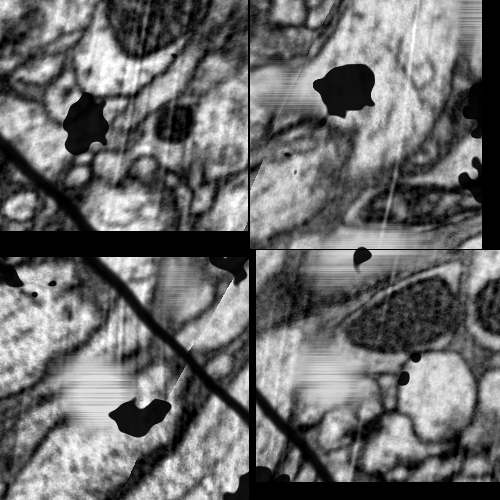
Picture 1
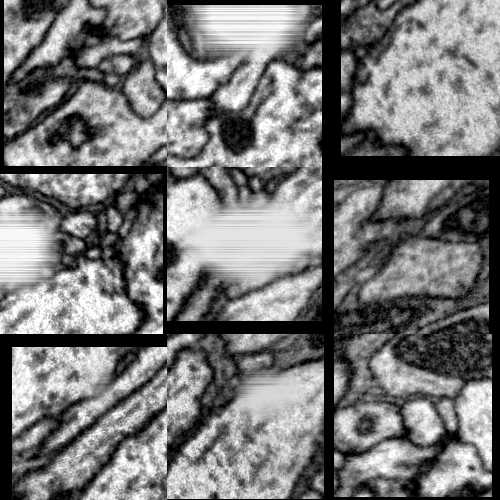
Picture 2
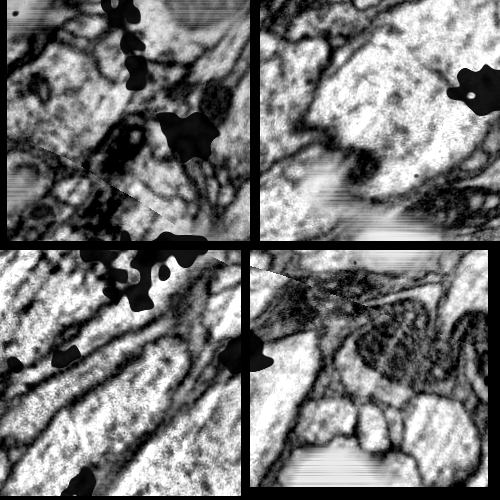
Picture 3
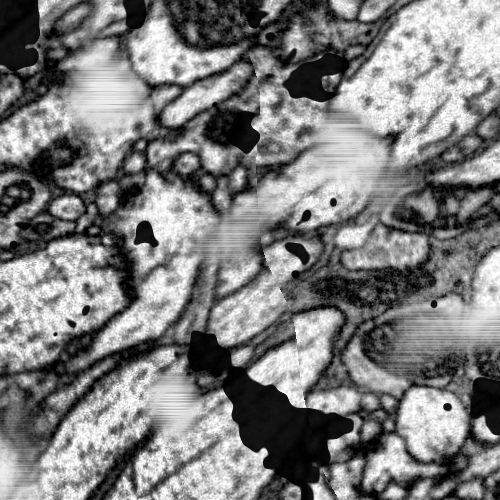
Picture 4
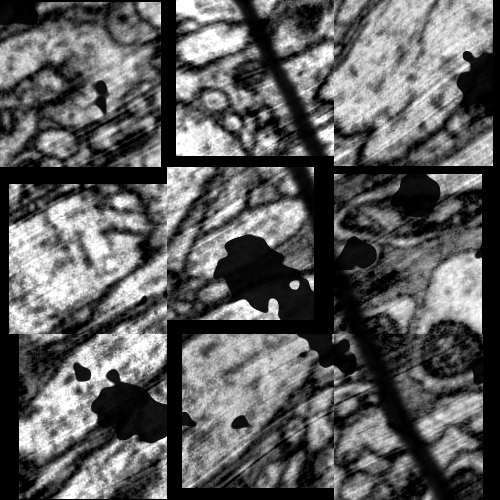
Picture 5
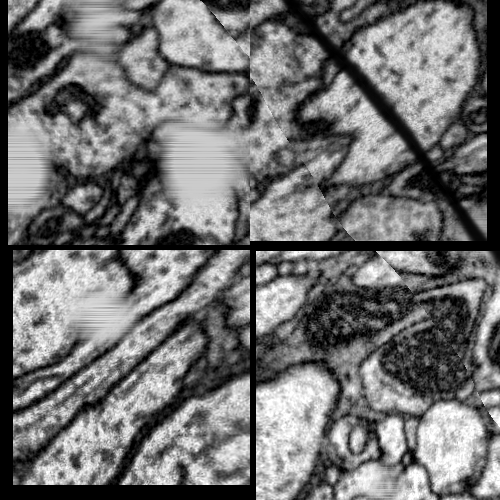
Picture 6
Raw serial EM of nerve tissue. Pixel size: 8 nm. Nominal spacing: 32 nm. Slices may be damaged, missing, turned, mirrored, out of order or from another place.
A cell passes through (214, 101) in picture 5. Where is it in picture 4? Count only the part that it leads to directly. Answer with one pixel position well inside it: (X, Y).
(188, 165)

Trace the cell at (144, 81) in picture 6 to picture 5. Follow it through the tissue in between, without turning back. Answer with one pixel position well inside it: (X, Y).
(125, 26)

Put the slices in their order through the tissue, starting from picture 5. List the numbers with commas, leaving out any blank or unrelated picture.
5, 4, 1, 3, 2, 6

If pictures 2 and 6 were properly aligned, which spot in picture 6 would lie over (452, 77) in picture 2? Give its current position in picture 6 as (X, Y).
(394, 96)

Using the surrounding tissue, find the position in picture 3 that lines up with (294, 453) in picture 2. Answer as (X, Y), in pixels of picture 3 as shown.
(261, 447)

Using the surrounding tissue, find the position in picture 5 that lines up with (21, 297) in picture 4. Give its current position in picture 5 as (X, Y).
(19, 267)

